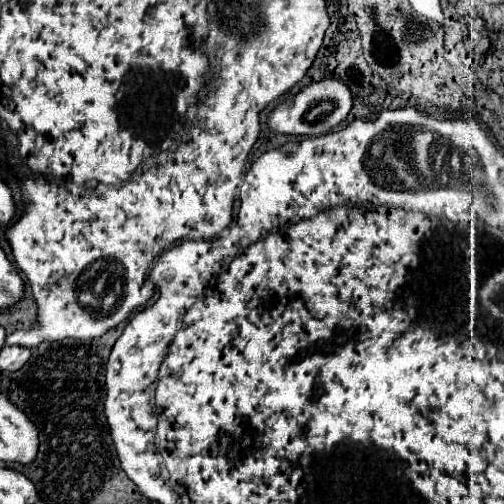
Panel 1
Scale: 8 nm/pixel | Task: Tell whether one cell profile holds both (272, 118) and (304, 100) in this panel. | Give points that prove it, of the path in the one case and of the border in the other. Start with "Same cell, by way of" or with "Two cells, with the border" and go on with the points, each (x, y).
Same cell, by way of (289, 124)

